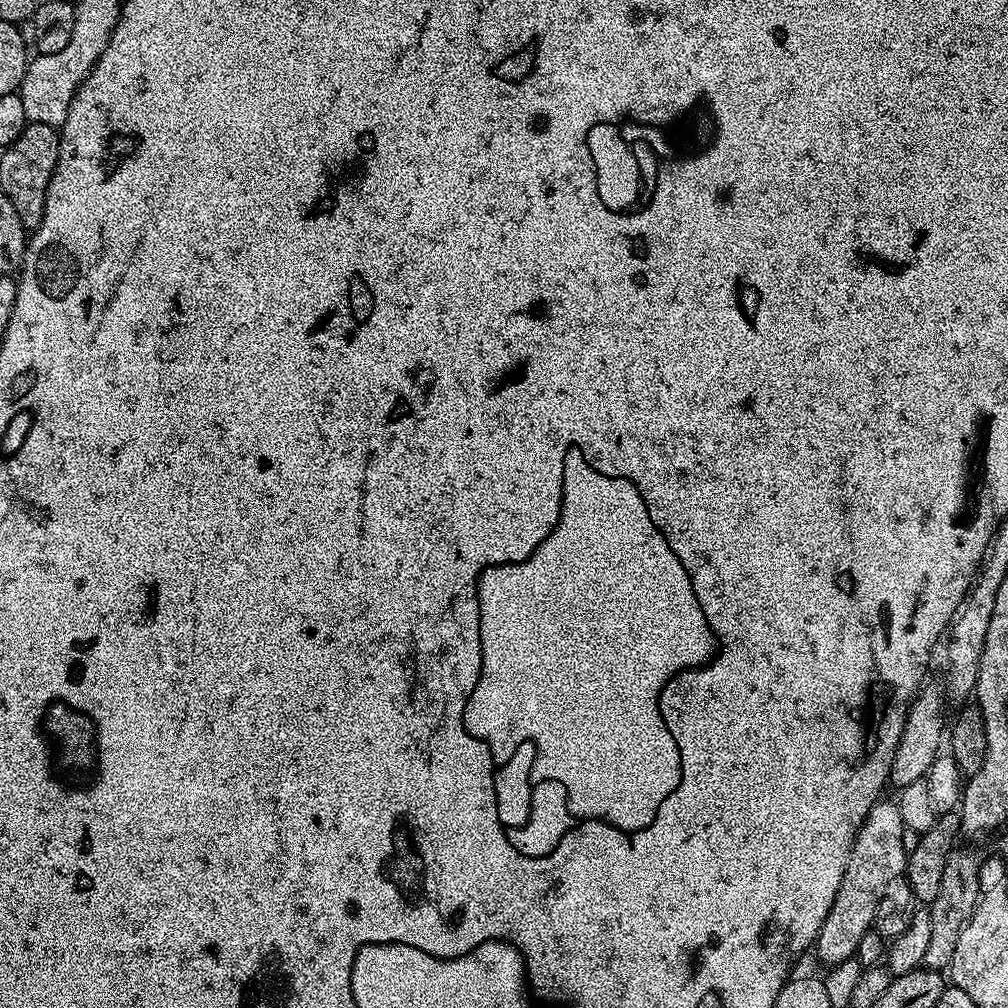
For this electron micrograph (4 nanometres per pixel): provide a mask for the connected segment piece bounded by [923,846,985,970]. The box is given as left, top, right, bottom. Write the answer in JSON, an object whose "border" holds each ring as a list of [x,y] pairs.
{"border":[[[957,847],[952,857],[946,862],[946,870],[942,870],[942,886],[938,889],[938,898],[930,905],[930,942],[926,949],[923,967],[944,970],[949,967],[954,958],[954,946],[958,946],[958,938],[966,926],[966,922],[974,914],[980,903],[982,877],[980,867],[985,857],[979,856],[972,848]]]}

